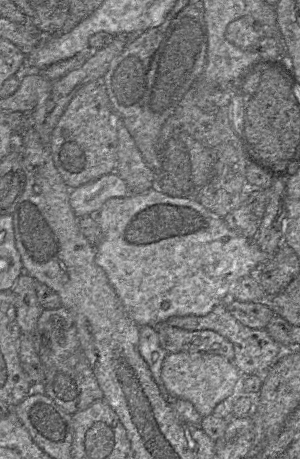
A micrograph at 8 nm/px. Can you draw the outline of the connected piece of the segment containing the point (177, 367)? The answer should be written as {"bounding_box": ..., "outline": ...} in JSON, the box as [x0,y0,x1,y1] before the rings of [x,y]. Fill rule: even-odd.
{"bounding_box":[161,352,247,417],"outline":[[[207,352],[168,353],[161,368],[161,378],[169,394],[175,398],[190,401],[202,417],[212,414],[214,408],[226,398],[237,395],[236,383],[241,376],[247,375],[241,374],[233,361],[229,361],[221,355]]]}

